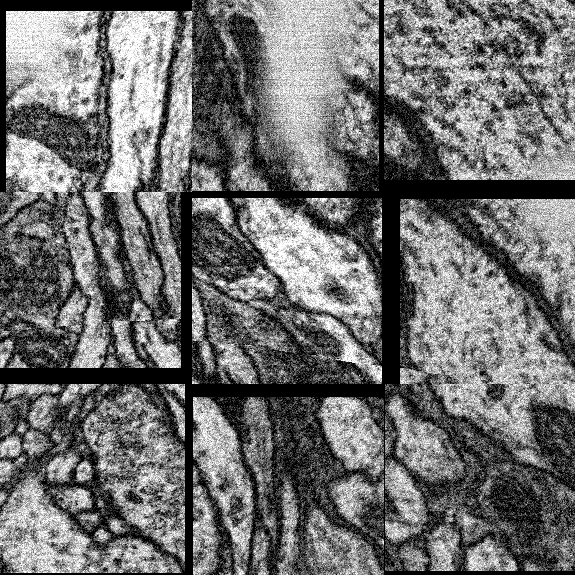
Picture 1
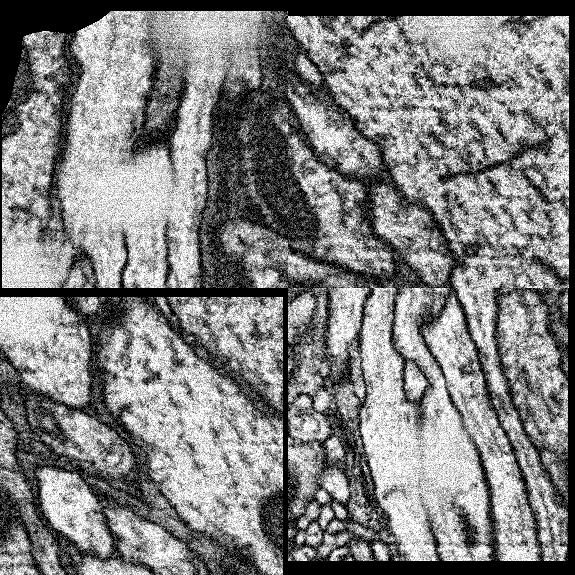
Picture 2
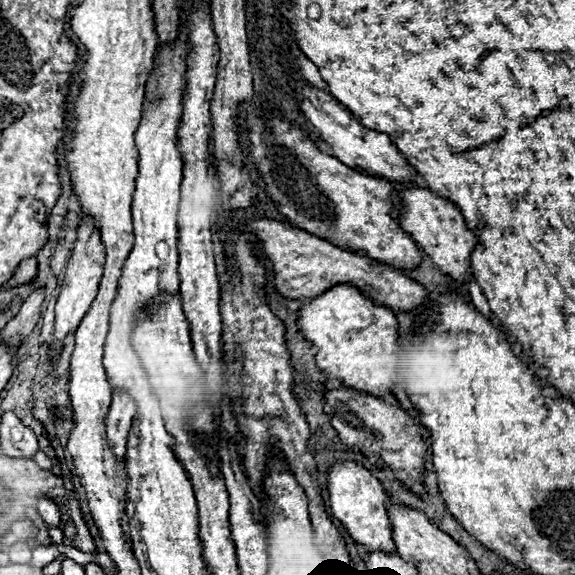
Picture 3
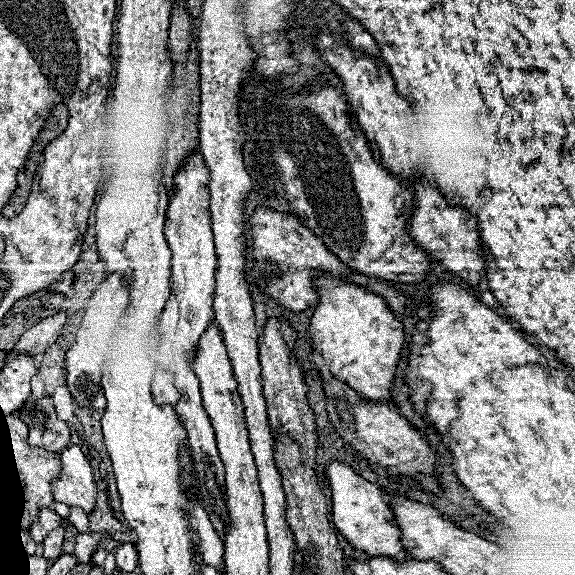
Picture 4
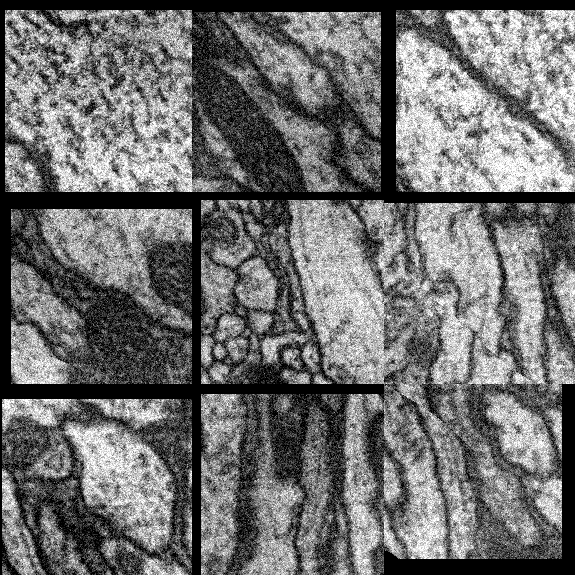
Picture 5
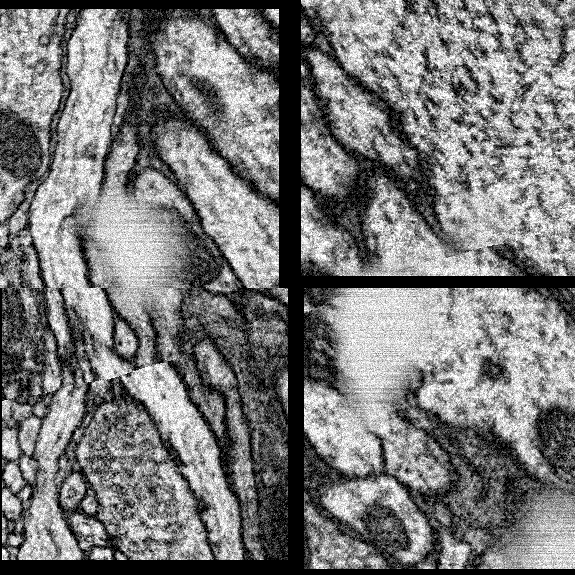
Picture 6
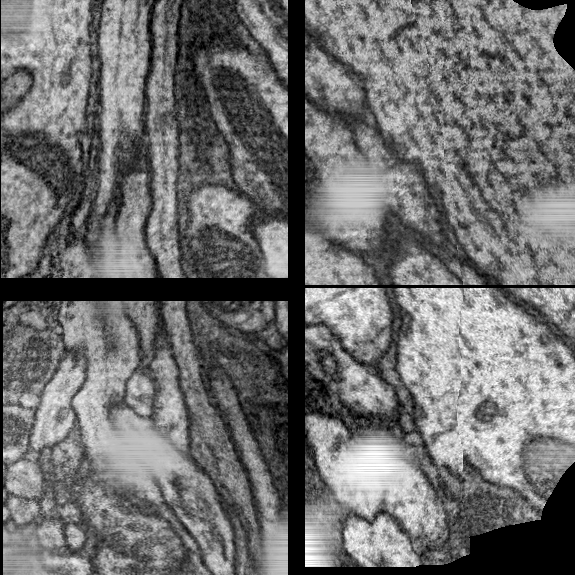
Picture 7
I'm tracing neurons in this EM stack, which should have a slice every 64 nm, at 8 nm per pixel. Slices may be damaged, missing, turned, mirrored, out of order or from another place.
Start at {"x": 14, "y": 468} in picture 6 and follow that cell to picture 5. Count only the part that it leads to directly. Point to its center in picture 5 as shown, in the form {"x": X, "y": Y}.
{"x": 228, "y": 325}

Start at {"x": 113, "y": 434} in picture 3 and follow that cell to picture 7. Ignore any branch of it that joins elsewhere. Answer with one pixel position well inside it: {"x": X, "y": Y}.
{"x": 140, "y": 394}

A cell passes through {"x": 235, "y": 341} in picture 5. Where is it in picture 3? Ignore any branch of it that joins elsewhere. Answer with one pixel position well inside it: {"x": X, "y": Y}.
{"x": 21, "y": 553}

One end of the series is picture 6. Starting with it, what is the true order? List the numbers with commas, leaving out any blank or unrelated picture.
6, 1, 7, 5, 4, 2, 3

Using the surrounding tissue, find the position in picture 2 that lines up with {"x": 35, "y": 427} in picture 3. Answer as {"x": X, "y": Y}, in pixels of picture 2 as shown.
{"x": 329, "y": 412}

